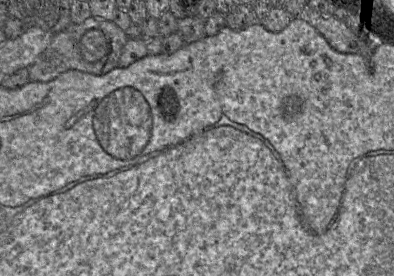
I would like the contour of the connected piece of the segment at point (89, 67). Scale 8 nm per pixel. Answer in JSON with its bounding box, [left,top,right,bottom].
[28,16,128,82]

